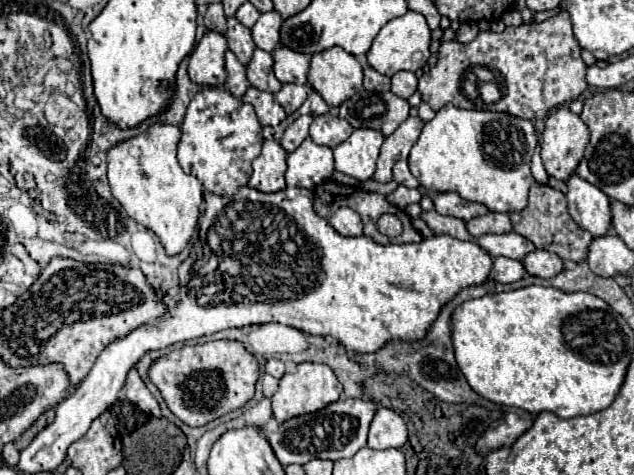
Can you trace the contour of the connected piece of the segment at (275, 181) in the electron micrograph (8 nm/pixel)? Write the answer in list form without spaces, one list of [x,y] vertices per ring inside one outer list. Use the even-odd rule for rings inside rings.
[[[265,141],[261,155],[253,161],[253,175],[249,187],[255,187],[263,193],[275,193],[285,187],[285,159],[287,153],[277,141]]]

